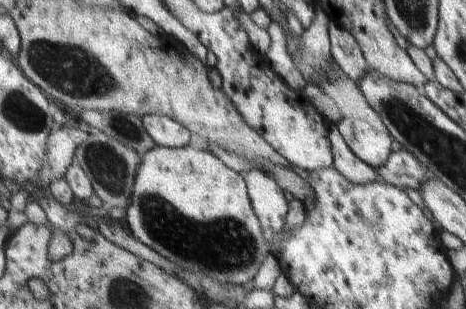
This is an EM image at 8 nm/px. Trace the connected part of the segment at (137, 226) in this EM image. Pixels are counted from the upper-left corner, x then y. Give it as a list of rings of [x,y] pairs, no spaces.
[[[195,142],[184,148],[168,148],[157,146],[155,149],[148,151],[142,160],[138,175],[136,177],[135,191],[131,200],[129,209],[126,211],[124,218],[125,224],[131,233],[140,239],[142,243],[146,243],[152,249],[156,249],[164,258],[170,262],[177,264],[184,271],[192,271],[193,273],[202,273],[203,277],[222,279],[222,282],[230,283],[246,283],[250,279],[256,277],[256,273],[260,271],[262,263],[268,257],[268,245],[266,239],[262,235],[262,225],[258,215],[254,212],[252,199],[248,194],[248,183],[244,177],[244,173],[230,169],[226,163],[222,163],[216,155],[206,150],[199,142]]]

